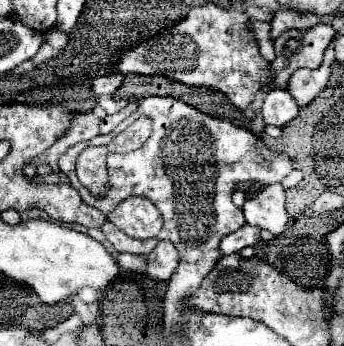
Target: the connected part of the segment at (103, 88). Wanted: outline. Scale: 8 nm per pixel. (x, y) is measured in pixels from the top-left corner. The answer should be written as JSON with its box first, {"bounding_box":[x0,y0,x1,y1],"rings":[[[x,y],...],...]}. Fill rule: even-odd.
{"bounding_box":[92,75,124,95],"rings":[[[102,75],[92,81],[92,89],[96,95],[112,95],[124,81],[124,75]]]}

